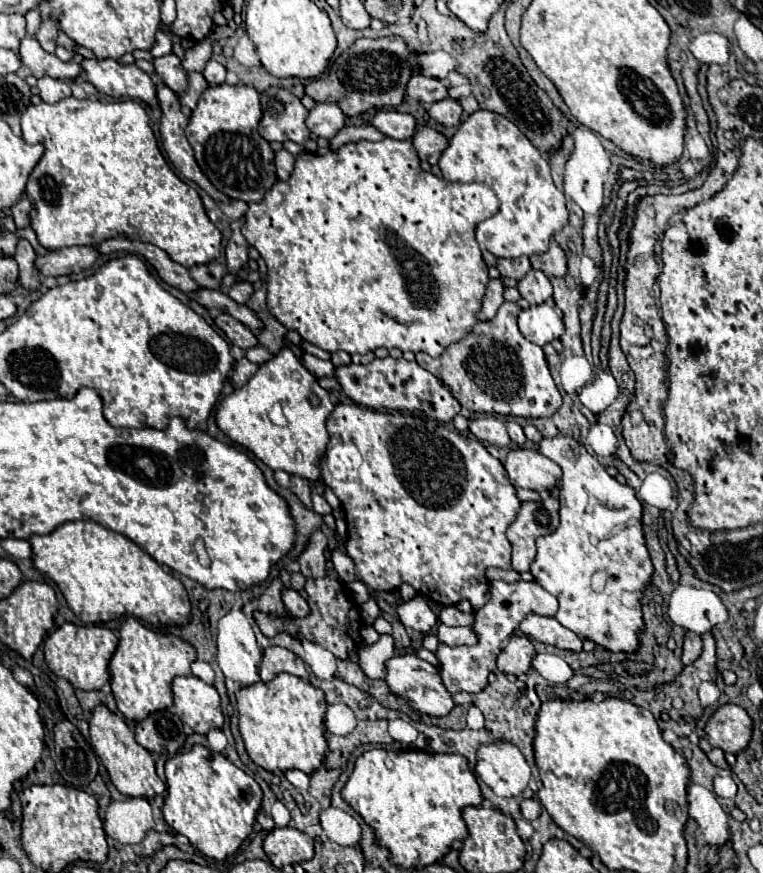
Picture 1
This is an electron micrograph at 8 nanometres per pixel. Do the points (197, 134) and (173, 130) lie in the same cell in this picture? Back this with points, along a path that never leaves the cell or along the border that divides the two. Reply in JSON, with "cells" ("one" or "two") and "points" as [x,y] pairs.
{"cells":"two","points":[[189,118],[185,135],[190,146],[193,148],[198,166],[208,177],[208,180],[220,192],[223,192],[231,199]]}

